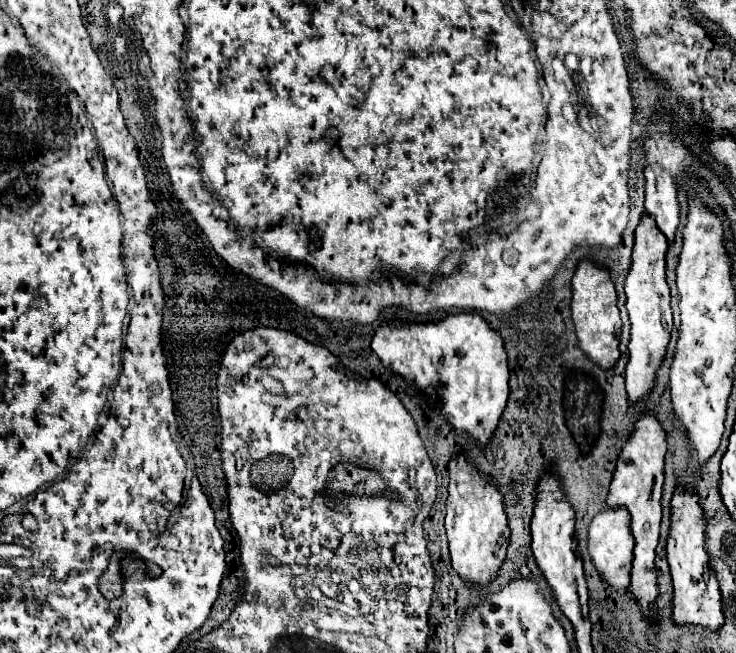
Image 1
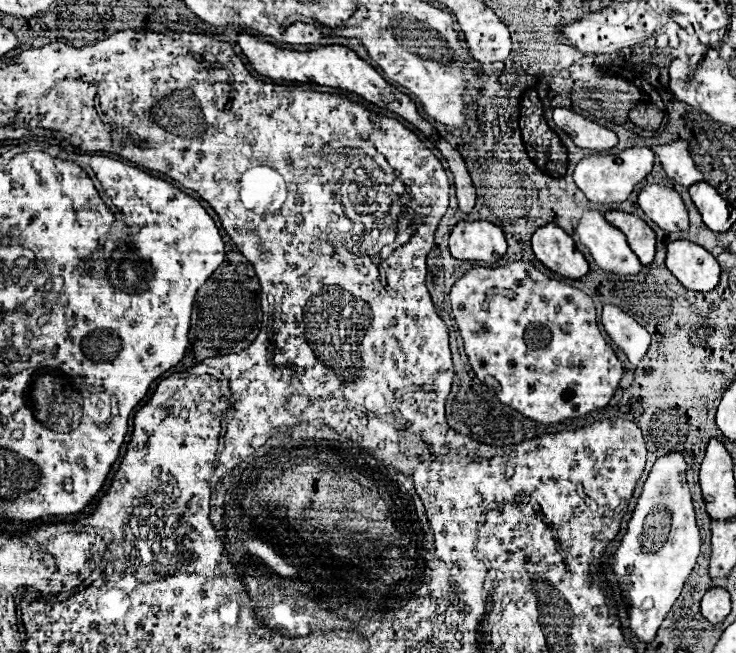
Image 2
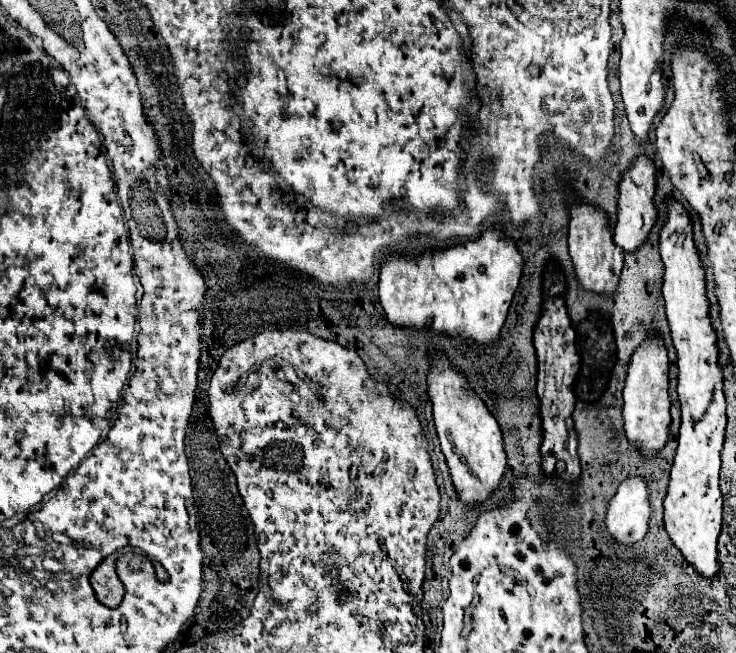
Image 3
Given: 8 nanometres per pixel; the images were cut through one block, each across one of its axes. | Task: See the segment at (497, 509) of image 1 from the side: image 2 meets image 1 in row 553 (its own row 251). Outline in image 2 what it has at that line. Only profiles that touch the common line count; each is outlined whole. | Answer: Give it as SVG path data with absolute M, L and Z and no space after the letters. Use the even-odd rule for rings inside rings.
M458 222L448 238L448 248L456 260L494 264L506 254L504 232L492 222Z

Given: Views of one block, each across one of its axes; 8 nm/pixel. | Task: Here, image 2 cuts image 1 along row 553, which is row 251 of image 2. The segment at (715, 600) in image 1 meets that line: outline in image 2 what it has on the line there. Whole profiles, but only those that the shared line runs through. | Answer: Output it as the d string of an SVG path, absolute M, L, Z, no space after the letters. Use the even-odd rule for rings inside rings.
M674 240L668 244L666 268L692 292L710 292L720 280L720 266L716 258L690 240Z

